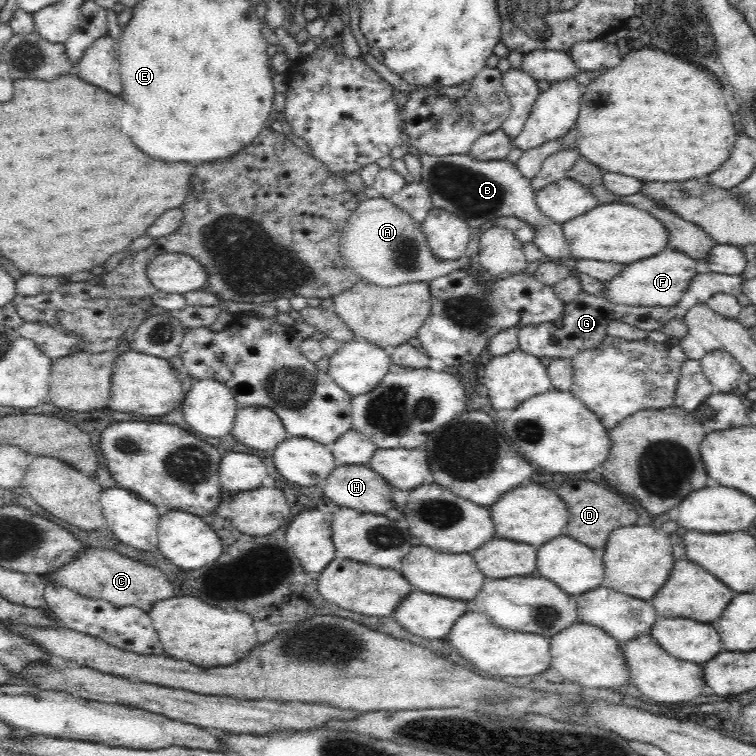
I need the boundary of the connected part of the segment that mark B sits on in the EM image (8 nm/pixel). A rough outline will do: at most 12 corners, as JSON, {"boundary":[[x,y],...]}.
{"boundary":[[421,154],[433,206],[473,230],[498,217],[532,227],[544,258],[575,262],[562,224],[507,161]]}

